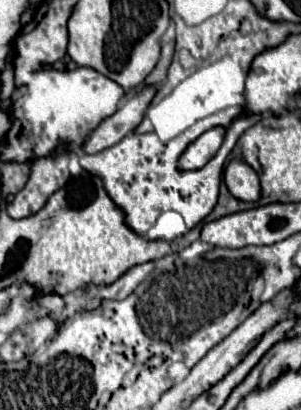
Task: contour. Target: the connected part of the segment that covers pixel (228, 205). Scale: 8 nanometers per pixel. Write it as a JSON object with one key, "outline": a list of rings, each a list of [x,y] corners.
{"outline":[[[223,186],[221,188],[221,194],[219,194],[219,202],[217,202],[215,210],[211,212],[211,220],[217,220],[221,216],[233,214],[233,212],[239,212],[239,210],[241,210],[241,202],[239,200],[233,200],[233,198],[227,198],[227,190]]]}

